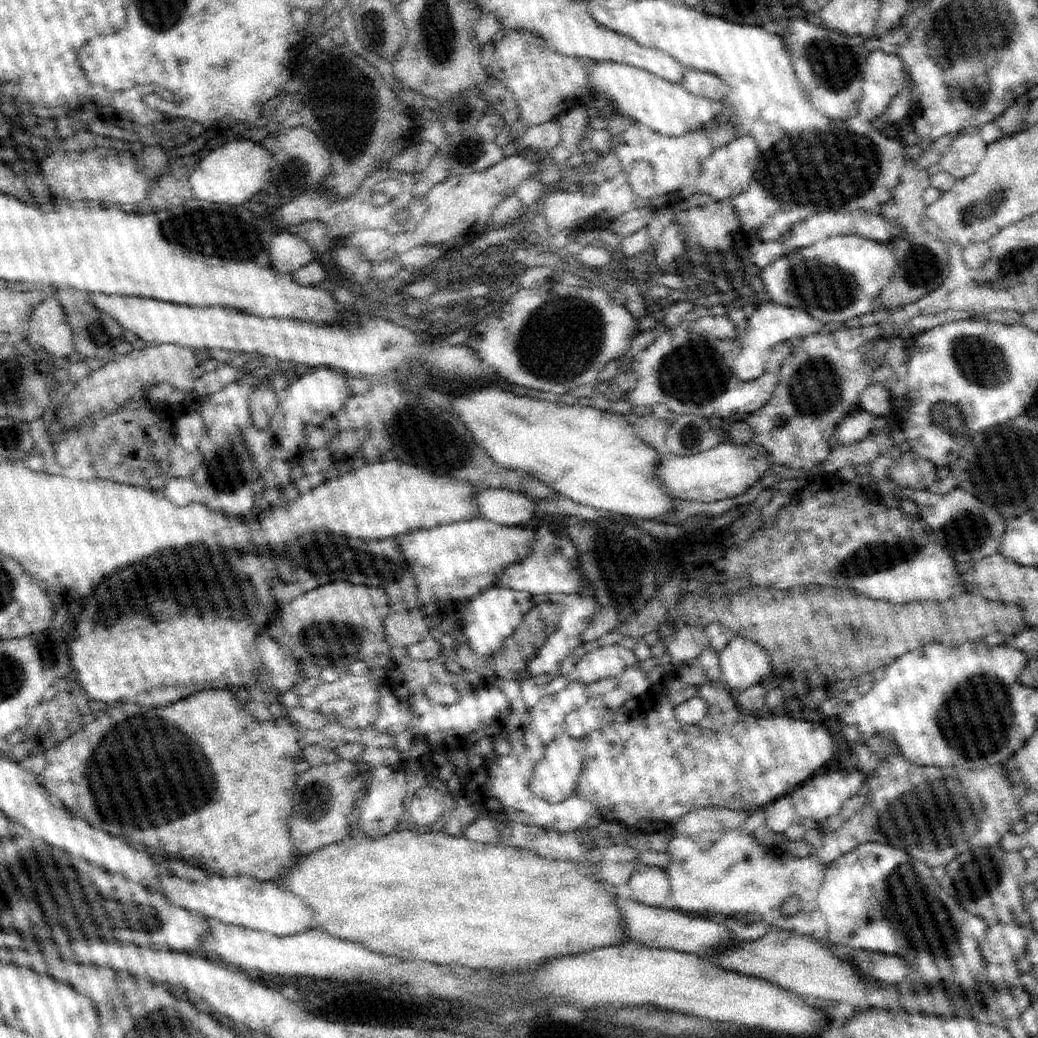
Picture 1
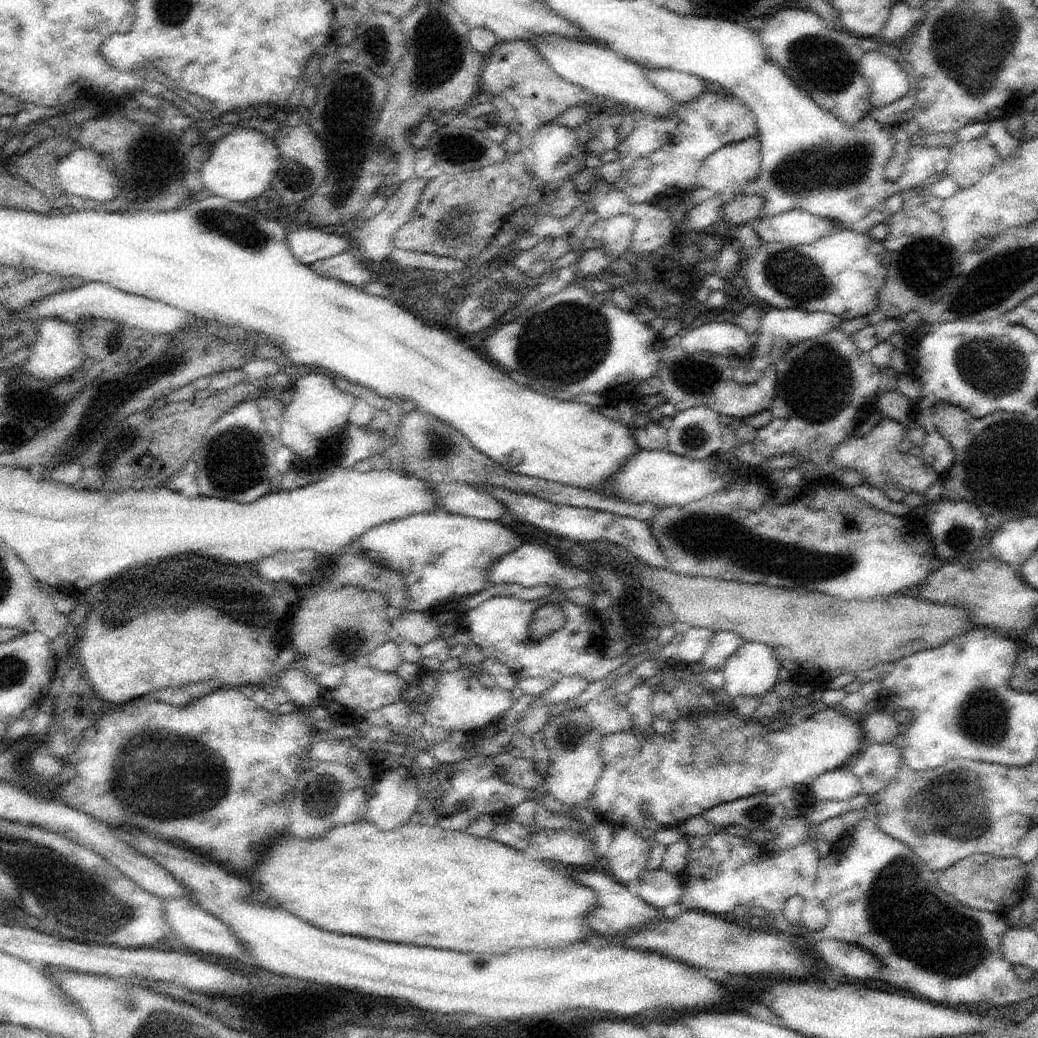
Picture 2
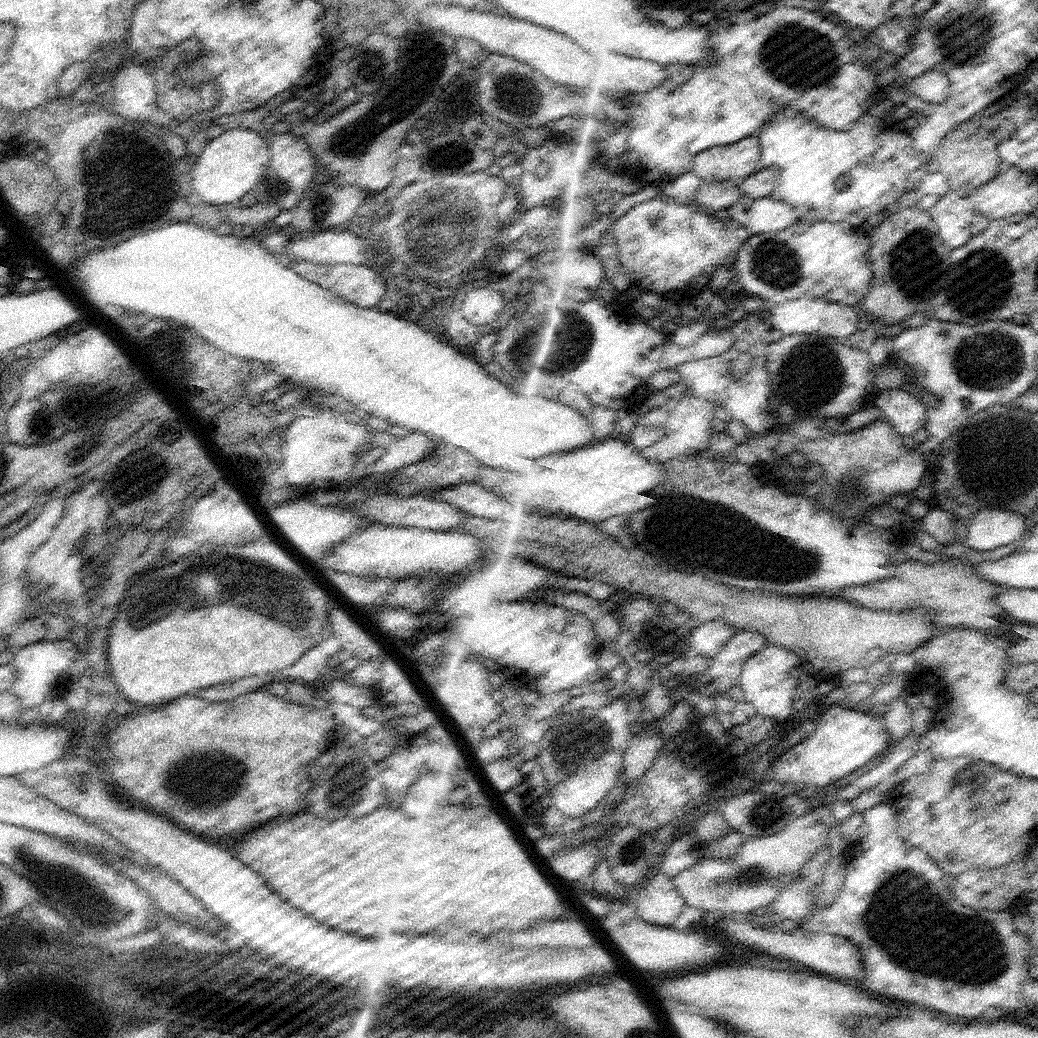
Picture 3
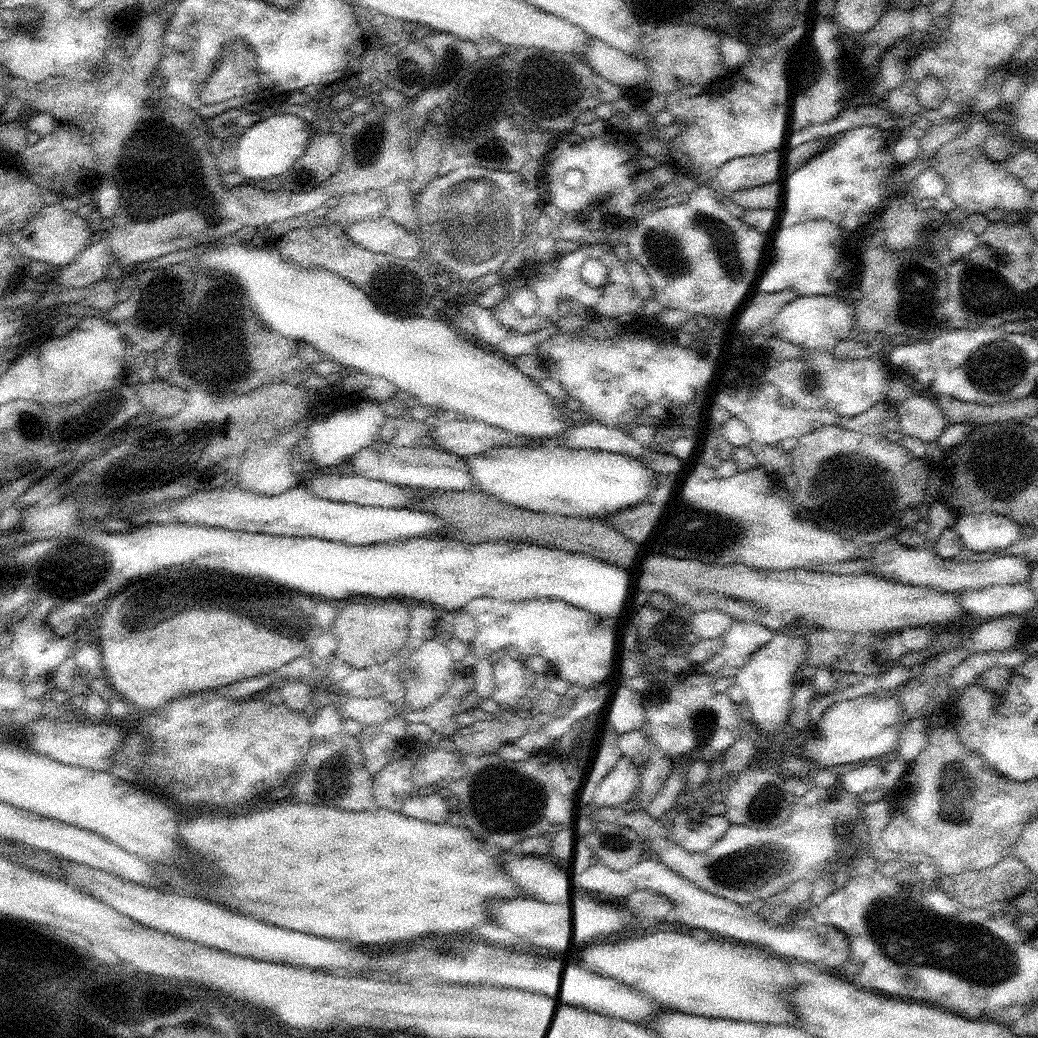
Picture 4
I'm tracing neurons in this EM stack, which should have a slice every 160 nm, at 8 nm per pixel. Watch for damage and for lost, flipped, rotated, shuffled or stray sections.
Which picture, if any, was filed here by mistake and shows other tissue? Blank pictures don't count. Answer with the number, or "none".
none

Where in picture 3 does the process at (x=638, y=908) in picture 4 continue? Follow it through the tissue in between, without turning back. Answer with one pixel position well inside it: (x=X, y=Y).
(x=658, y=901)

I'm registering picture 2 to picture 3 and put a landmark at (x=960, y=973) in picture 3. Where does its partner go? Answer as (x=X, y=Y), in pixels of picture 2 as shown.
(x=956, y=970)

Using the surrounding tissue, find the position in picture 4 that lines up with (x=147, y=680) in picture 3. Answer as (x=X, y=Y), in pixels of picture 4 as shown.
(x=133, y=680)

